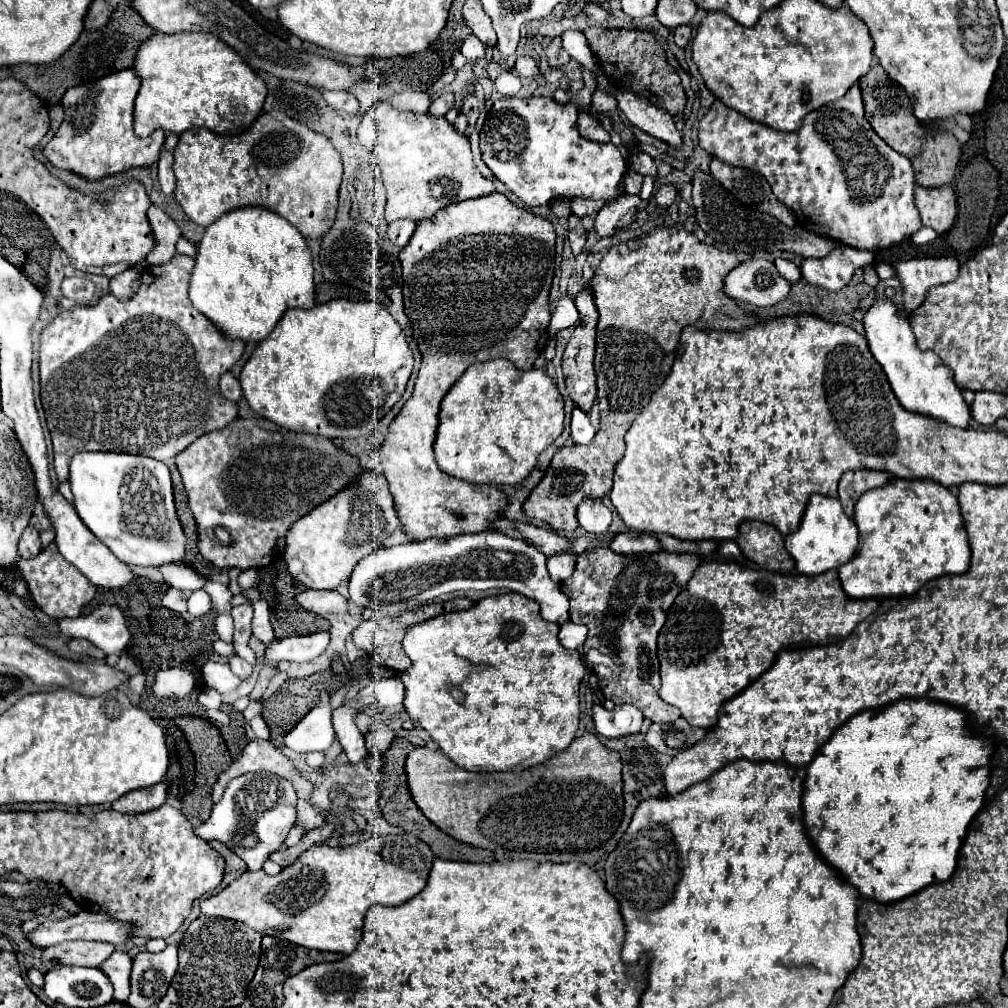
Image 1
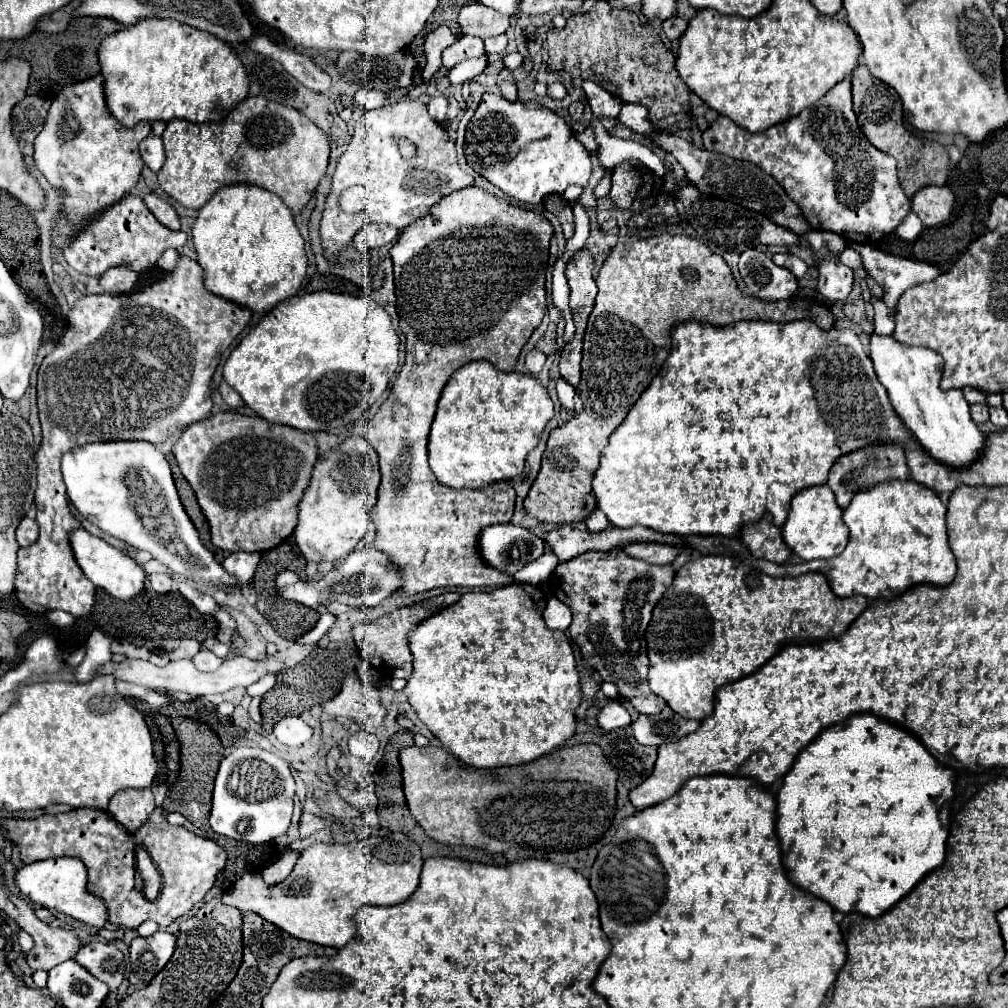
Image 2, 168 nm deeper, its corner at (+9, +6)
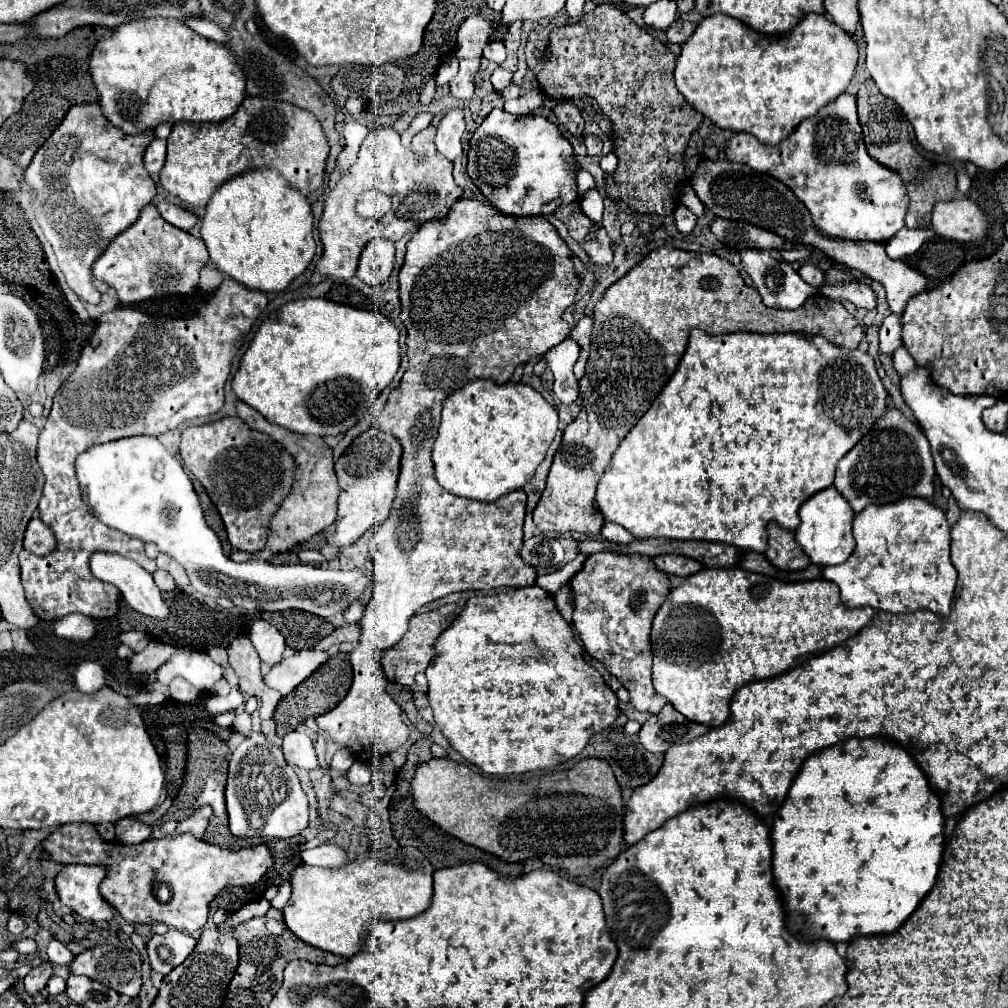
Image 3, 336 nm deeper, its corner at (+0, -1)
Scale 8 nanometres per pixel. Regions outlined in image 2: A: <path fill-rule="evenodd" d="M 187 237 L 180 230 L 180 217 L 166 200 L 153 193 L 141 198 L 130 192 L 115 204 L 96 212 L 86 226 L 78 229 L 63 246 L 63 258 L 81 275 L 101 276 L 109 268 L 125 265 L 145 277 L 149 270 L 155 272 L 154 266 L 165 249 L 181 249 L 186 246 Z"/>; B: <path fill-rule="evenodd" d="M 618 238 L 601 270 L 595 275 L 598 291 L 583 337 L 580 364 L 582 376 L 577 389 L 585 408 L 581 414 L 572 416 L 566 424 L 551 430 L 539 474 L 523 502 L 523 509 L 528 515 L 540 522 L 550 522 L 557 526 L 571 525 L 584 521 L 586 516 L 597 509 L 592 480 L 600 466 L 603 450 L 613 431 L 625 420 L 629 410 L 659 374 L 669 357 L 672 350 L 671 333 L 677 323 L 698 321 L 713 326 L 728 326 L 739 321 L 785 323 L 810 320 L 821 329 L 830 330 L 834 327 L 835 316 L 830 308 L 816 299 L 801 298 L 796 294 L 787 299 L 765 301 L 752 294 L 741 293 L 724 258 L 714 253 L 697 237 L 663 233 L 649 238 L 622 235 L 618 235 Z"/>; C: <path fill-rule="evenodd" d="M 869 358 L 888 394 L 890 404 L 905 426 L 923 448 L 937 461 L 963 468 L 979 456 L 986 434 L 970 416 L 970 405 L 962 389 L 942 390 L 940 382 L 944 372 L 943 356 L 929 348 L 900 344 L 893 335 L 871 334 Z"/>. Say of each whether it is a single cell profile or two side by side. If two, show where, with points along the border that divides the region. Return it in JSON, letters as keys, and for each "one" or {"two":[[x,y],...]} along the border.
{"A":{"two":[[143,198],[144,205],[161,223],[169,229],[179,230]]},"B":"one","C":"one"}

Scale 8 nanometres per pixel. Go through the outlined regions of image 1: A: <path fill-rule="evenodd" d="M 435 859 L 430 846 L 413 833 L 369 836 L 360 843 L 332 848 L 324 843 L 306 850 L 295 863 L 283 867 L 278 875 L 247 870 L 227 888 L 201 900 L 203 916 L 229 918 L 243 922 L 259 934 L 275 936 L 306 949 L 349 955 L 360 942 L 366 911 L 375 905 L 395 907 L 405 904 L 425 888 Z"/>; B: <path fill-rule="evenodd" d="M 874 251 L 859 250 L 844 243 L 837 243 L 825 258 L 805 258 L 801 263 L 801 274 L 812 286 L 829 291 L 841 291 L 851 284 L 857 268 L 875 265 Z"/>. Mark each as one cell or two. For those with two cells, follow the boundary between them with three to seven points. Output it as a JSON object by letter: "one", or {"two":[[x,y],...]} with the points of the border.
{"A":"one","B":"one"}

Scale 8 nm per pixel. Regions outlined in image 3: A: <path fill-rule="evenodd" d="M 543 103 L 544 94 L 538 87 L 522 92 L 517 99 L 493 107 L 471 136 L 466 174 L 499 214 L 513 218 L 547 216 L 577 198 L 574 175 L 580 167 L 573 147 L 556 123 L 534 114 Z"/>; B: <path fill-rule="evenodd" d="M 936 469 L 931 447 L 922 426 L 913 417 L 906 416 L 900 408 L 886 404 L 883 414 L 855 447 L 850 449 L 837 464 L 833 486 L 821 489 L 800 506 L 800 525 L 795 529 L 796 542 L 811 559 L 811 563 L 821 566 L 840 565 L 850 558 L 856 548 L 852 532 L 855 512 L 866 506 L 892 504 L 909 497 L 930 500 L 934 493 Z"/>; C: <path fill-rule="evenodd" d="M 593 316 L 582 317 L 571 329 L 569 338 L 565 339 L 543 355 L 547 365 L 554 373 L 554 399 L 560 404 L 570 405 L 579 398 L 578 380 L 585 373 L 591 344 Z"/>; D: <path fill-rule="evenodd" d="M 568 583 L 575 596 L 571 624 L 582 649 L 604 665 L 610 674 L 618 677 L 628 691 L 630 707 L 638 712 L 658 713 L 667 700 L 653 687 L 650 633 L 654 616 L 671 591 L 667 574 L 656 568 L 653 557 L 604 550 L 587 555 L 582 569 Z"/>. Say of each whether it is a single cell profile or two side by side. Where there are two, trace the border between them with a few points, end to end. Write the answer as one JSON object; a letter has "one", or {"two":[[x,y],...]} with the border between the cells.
{"A":{"two":[[502,105],[502,108],[507,113],[519,116],[533,114]]},"B":{"two":[[833,485],[843,498],[855,511]]},"C":{"two":[[569,338],[578,345],[578,354],[573,363],[572,372],[579,379]]},"D":"one"}

